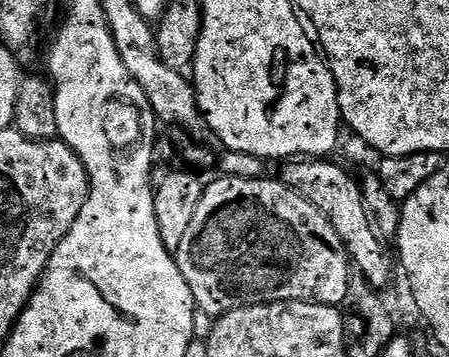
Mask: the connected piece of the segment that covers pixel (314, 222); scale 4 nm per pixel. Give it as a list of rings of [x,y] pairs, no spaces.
[[[218,177],[206,184],[181,245],[173,252],[181,277],[189,285],[196,308],[212,317],[240,305],[286,303],[306,299],[312,303],[343,305],[353,278],[353,264],[341,237],[328,219],[303,195],[278,178]]]

